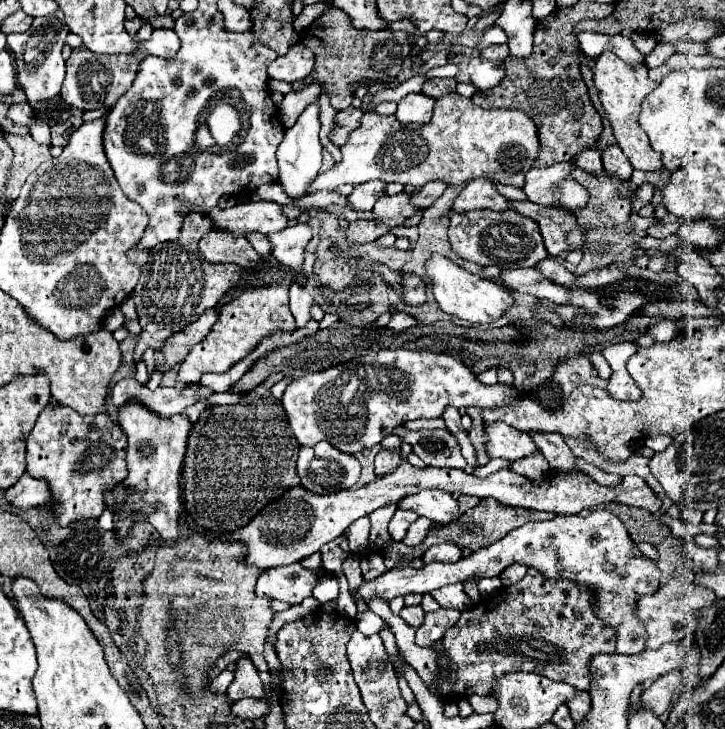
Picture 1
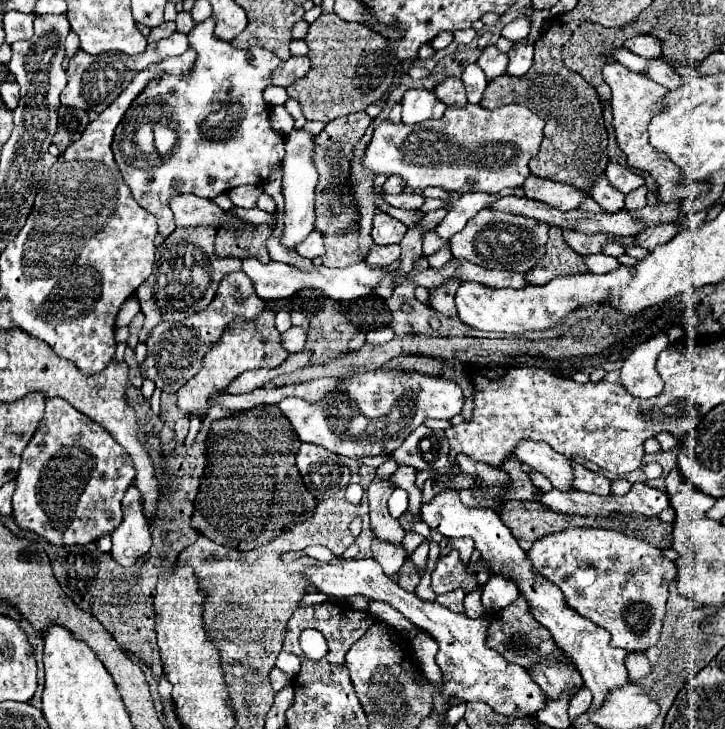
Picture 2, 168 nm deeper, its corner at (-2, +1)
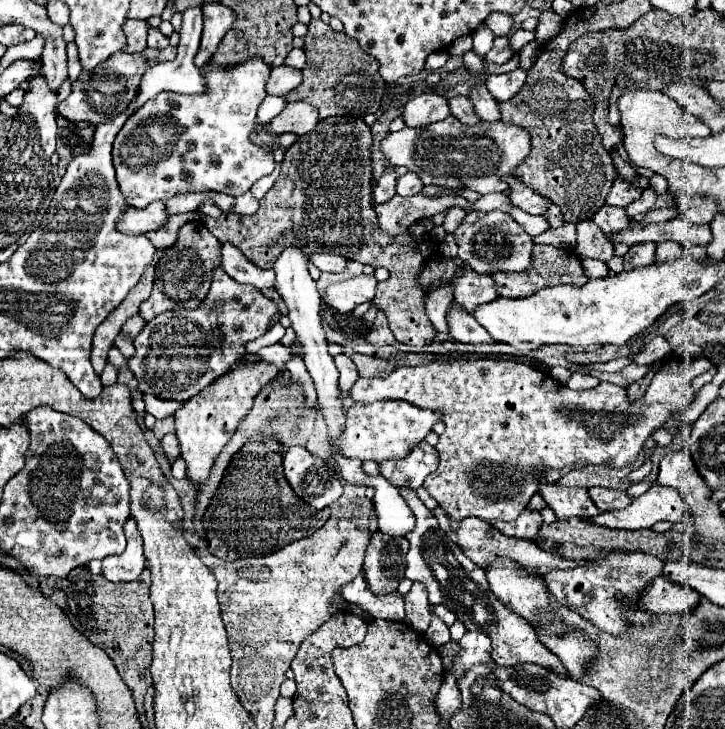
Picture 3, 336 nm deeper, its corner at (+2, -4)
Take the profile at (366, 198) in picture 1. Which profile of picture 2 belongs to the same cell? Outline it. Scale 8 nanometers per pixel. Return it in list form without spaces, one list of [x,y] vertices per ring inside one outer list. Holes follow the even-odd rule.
[[[392,174],[386,180],[386,184],[382,186],[382,190],[384,190],[384,194],[400,194],[404,190],[404,180],[398,174]]]

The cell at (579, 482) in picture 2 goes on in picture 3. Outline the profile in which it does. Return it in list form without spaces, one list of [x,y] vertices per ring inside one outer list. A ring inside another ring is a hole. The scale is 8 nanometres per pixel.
[[[590,487],[588,489],[590,499],[600,511],[612,511],[612,509],[622,509],[630,503],[630,497],[626,491],[620,489],[606,489],[606,487]]]

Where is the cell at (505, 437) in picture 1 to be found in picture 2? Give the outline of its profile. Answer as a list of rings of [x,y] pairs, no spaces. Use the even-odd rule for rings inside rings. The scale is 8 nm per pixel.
[[[526,440],[520,442],[516,448],[516,458],[522,464],[528,464],[532,470],[544,474],[554,488],[558,490],[572,490],[574,488],[574,474],[570,466],[570,458],[552,450],[544,442]]]

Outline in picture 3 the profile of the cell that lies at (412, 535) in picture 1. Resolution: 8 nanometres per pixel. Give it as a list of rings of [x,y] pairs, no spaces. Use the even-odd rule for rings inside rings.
[[[420,581],[412,583],[412,589],[404,597],[404,603],[406,603],[406,623],[412,625],[418,633],[426,633],[430,625],[430,603],[426,587]]]

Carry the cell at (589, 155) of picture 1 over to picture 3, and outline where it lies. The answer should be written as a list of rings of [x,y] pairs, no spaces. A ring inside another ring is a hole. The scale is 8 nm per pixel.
[[[604,205],[596,211],[596,215],[592,217],[592,221],[604,231],[604,233],[614,233],[620,231],[624,227],[628,227],[630,219],[626,217],[622,207],[614,207],[614,205]]]

